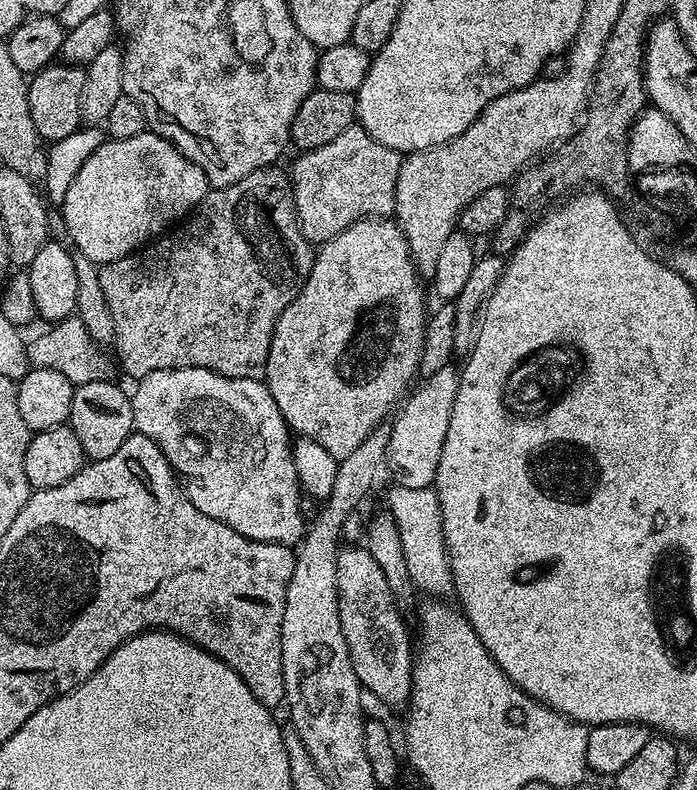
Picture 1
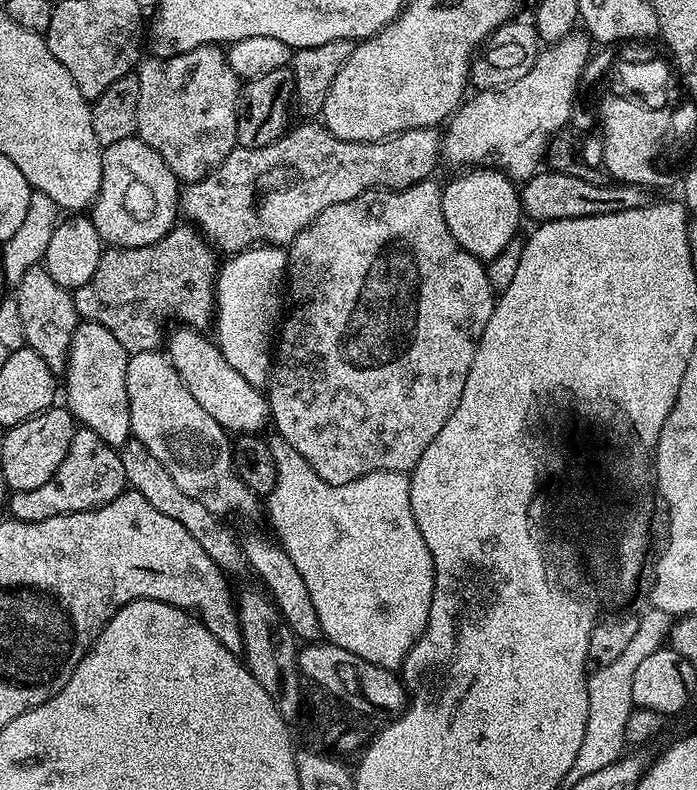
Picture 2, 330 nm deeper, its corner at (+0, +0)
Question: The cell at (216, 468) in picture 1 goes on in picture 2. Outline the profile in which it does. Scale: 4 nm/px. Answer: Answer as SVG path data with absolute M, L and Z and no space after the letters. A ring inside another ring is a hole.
M163 351L129 355L126 390L129 394L131 435L162 462L183 494L202 502L221 518L228 518L231 512L248 512L255 506L257 497L236 473L234 444L228 429L214 422L214 418L198 406L194 394L186 390L182 378L178 378Z

